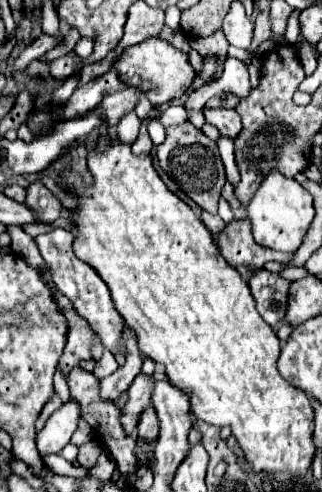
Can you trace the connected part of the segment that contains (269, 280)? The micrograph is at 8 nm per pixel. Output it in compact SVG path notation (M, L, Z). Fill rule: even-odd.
M260 269L250 277L248 285L252 289L252 297L256 301L256 309L262 315L262 319L272 327L280 323L284 319L290 283L276 273Z

